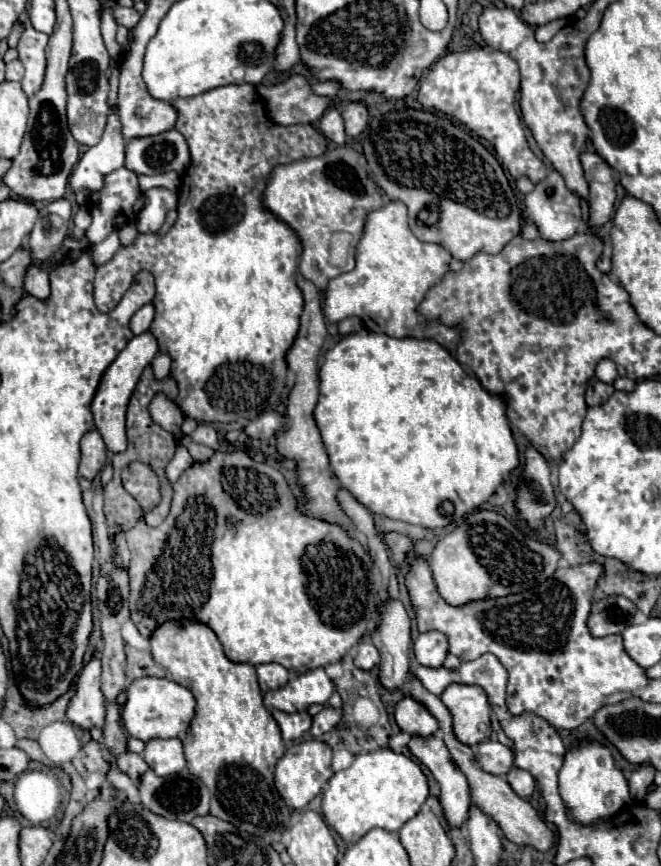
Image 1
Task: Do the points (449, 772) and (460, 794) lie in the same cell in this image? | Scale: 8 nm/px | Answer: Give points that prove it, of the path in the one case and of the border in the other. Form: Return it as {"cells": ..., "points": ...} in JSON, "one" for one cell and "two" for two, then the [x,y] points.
{"cells":"one","points":[[455,783]]}

